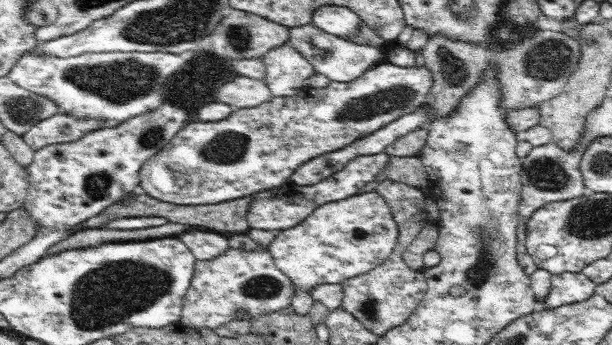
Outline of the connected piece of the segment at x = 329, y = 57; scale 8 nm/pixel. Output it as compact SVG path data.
M311 23L289 28L288 44L293 46L306 61L313 65L315 73L326 76L331 82L352 82L378 65L378 61L384 60L392 48L401 46L414 53L420 53L429 40L430 38L424 31L414 29L412 38L408 42L404 42L404 44L390 43L389 46L376 48L355 44L351 40L334 36L334 34L324 32L322 28L317 28Z

